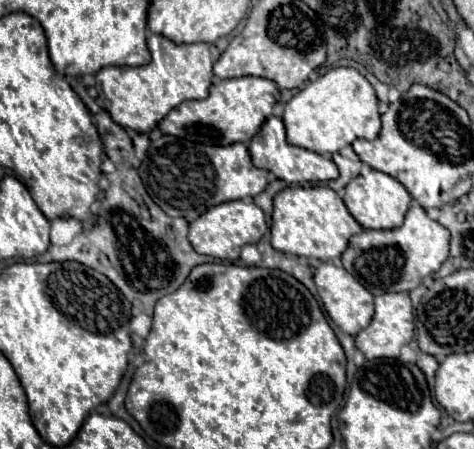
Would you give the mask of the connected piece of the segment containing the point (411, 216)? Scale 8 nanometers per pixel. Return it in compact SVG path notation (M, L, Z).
M412 207L400 227L388 231L366 229L354 235L348 249L342 253L344 269L358 279L372 295L410 291L420 285L426 275L432 275L448 257L450 233L438 221L432 221L422 207Z

